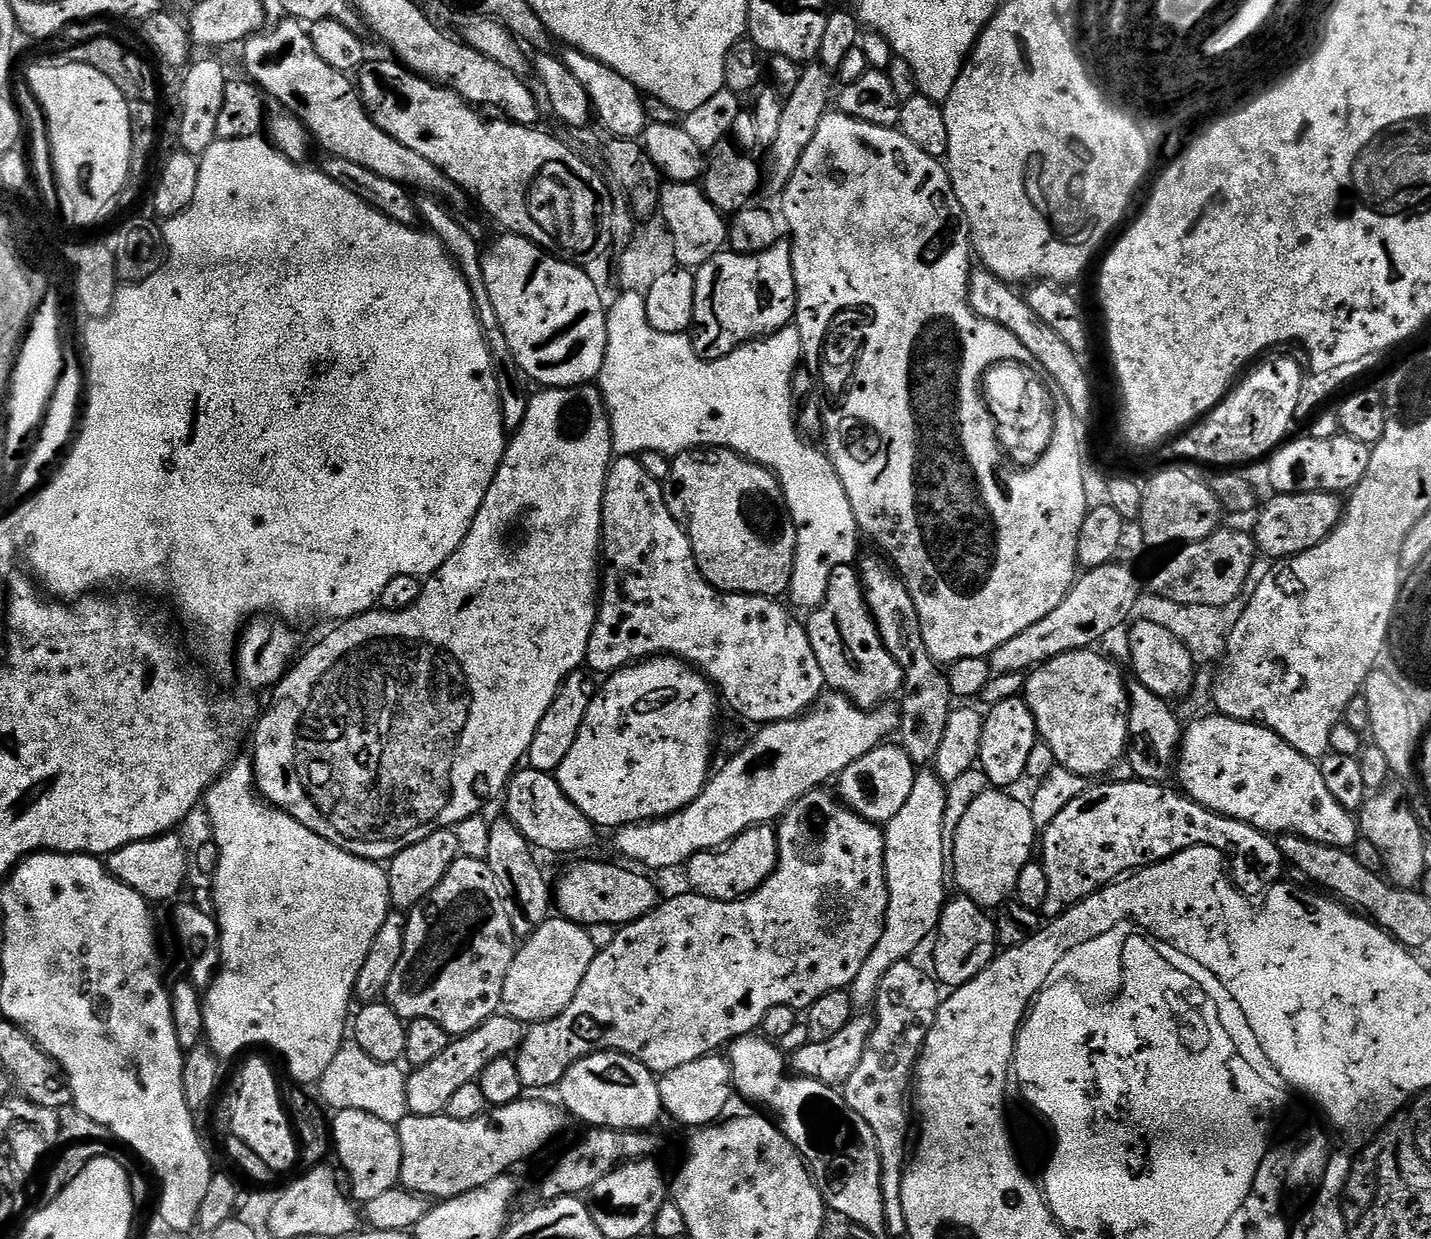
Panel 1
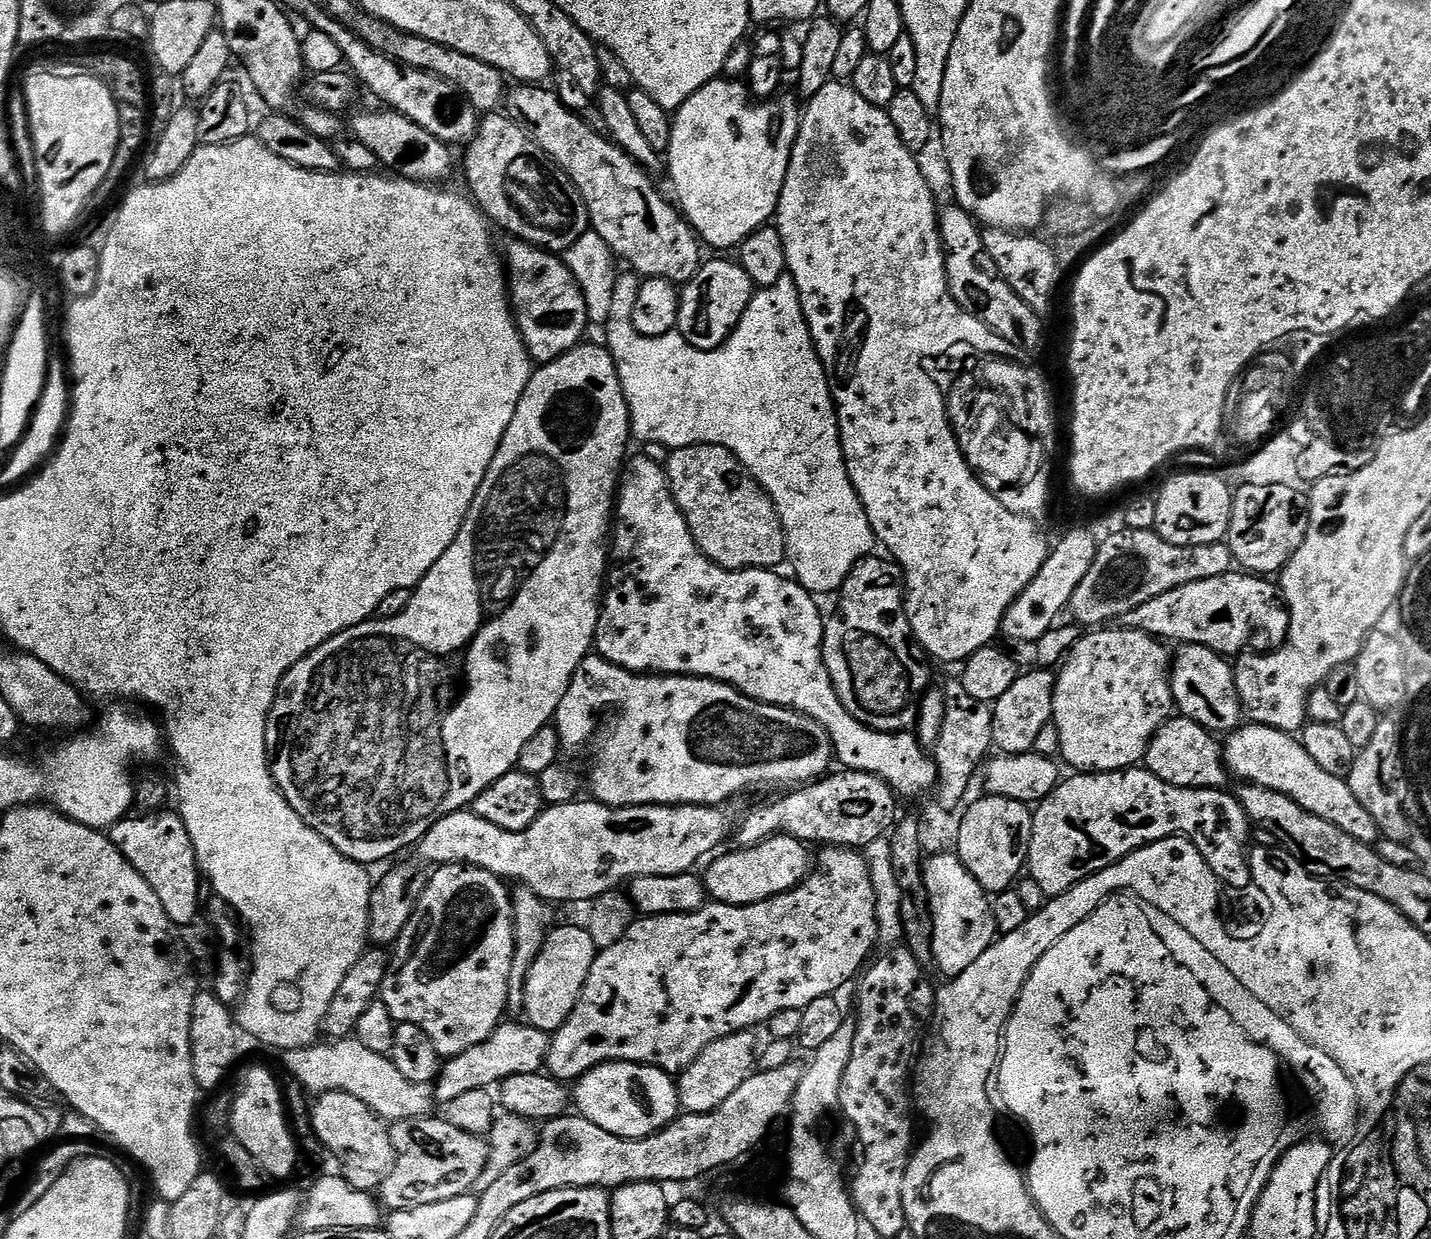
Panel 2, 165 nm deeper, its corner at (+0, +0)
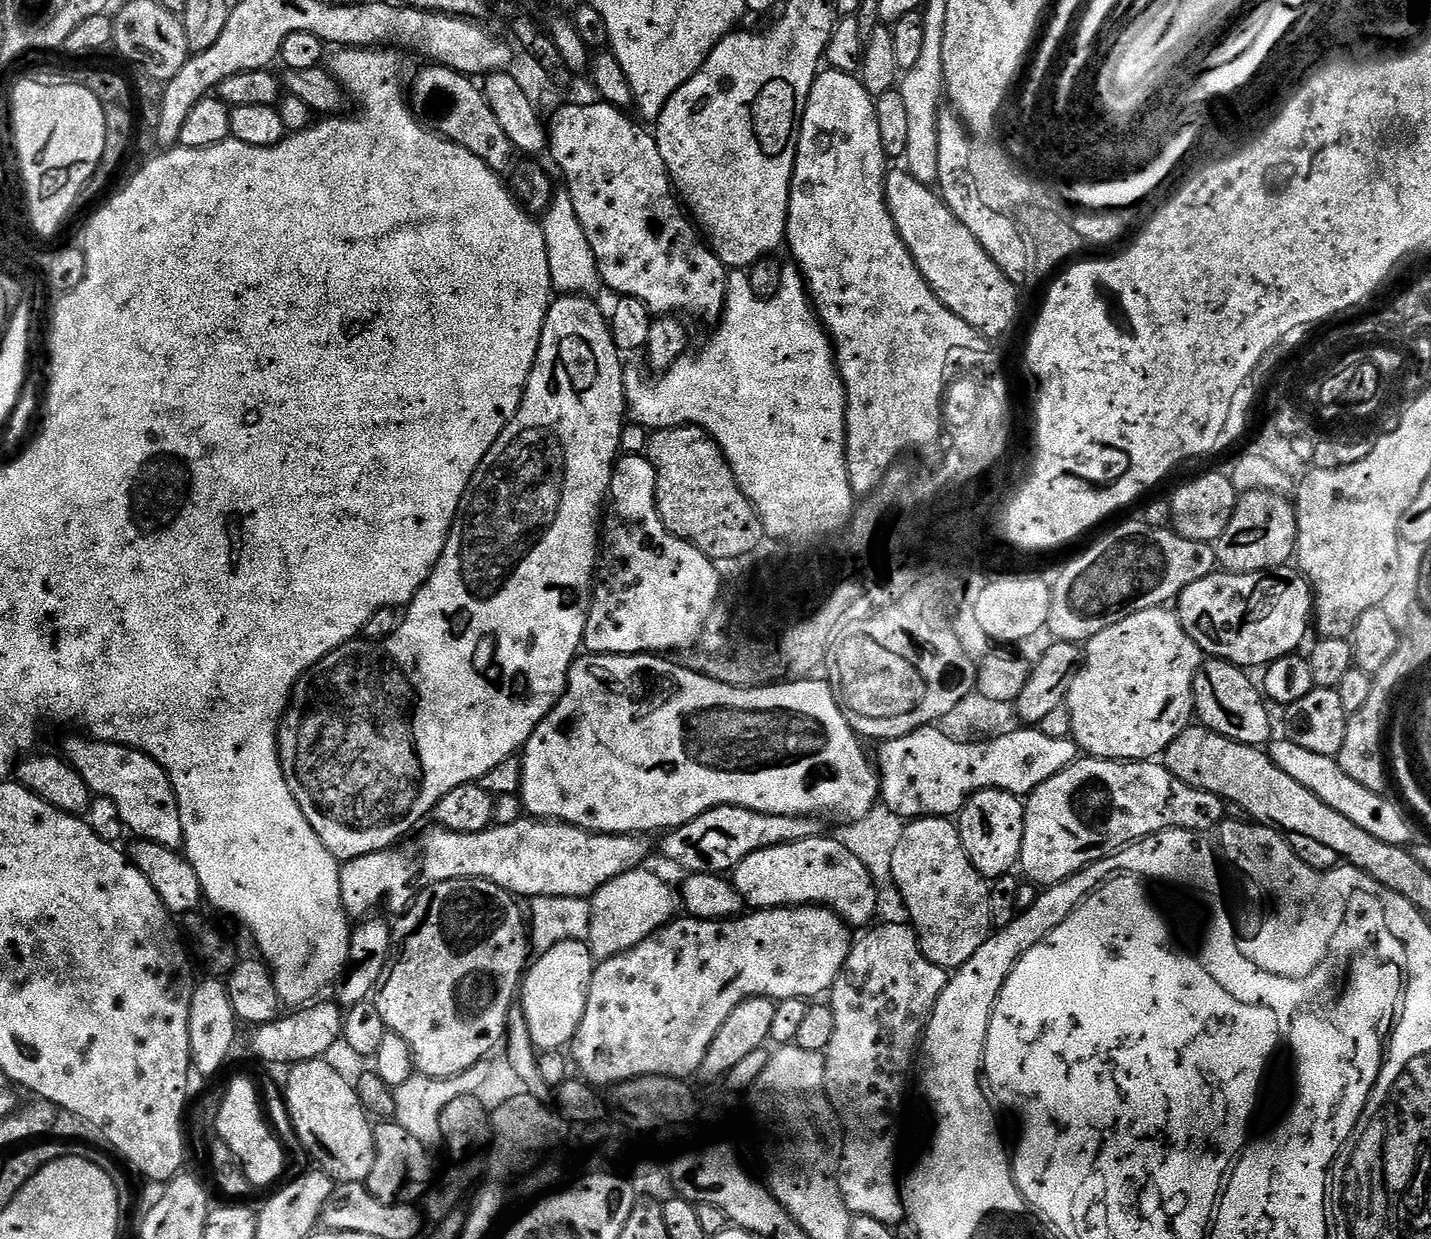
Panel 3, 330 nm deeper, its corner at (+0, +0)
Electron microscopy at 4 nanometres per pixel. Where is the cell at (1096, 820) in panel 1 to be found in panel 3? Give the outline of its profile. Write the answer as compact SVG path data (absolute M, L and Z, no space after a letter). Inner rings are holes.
M1085 755L1083 758L1077 758L1070 766L1066 766L1066 770L1062 770L1058 774L1054 774L1054 778L1046 778L1046 782L1042 782L1026 797L1024 805L1024 833L1022 834L1022 850L1020 851L1019 871L1024 871L1029 881L1037 886L1051 886L1060 884L1064 880L1068 880L1076 872L1080 872L1090 864L1096 864L1098 861L1107 858L1113 852L1119 851L1127 844L1132 844L1136 840L1142 839L1144 836L1153 835L1167 828L1185 828L1187 831L1208 834L1208 831L1219 829L1222 821L1225 819L1226 805L1223 800L1219 800L1214 794L1210 794L1206 790L1198 790L1194 786L1186 786L1186 782L1182 782L1178 778L1174 778L1174 774L1170 774L1170 770L1165 768L1163 763L1151 760L1099 760L1097 756Z

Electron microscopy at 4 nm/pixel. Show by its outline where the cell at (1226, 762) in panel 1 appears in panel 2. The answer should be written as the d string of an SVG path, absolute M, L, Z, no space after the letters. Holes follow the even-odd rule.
M1248 722L1231 733L1223 741L1222 747L1224 763L1229 773L1235 779L1237 776L1240 782L1257 784L1266 790L1278 790L1278 794L1286 794L1286 798L1298 802L1298 806L1302 806L1302 810L1310 810L1310 814L1318 814L1318 818L1323 818L1326 822L1331 822L1333 826L1338 826L1338 830L1346 830L1346 834L1358 838L1358 842L1375 845L1376 841L1381 839L1374 818L1370 818L1370 814L1362 806L1362 802L1358 802L1358 798L1354 798L1354 790L1350 790L1347 779L1343 776L1326 774L1326 770L1322 770L1322 766L1318 766L1314 762L1314 758L1310 758L1310 754L1306 754L1306 750L1295 735L1265 724Z

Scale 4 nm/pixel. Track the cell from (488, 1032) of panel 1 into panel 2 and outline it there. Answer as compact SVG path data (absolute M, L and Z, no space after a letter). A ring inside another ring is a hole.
M527 1022L508 1023L500 1023L494 1034L486 1038L486 1042L478 1042L478 1046L470 1046L470 1050L462 1050L462 1054L449 1056L441 1063L440 1073L434 1081L437 1105L448 1104L452 1099L470 1090L495 1089L514 1074L534 1074L545 1067L550 1043L549 1033L538 1030Z

